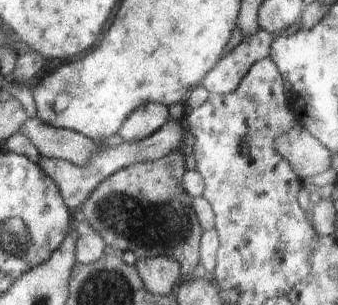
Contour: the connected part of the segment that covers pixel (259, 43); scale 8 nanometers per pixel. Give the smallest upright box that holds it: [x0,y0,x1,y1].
[200,28,274,94]

